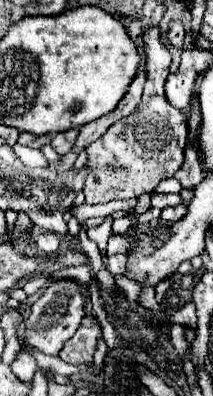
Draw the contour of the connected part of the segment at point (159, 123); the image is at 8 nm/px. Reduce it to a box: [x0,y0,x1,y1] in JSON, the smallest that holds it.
[83,26,187,204]

